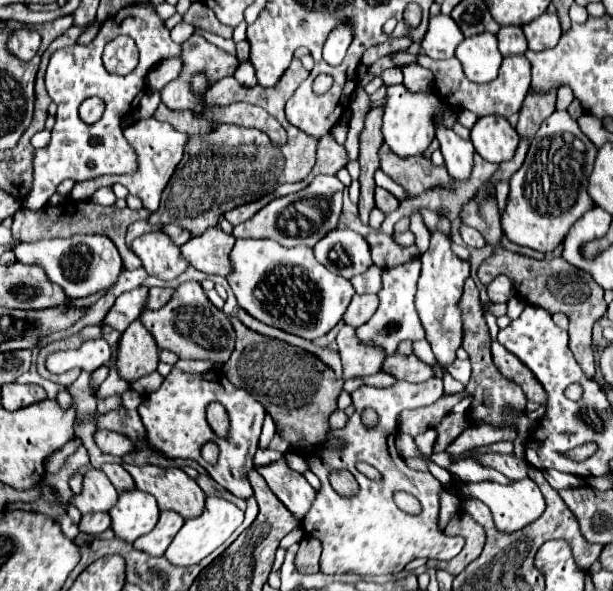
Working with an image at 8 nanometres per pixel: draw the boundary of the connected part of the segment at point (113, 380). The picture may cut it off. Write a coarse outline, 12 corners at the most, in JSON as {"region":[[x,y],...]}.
{"region":[[116,351],[110,358],[110,375],[100,385],[96,399],[102,401],[110,395],[122,395],[130,383],[116,375]]}

